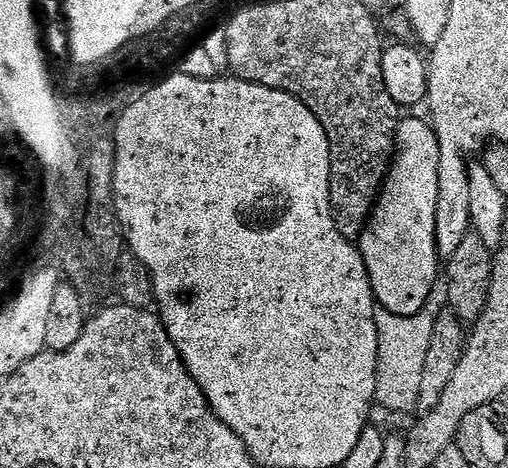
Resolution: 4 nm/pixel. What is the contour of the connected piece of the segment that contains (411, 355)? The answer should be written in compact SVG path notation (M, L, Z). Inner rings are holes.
M376 306L375 320L378 333L376 404L389 411L414 410L419 402L430 338L435 333L434 314L425 309L411 315L395 314Z

